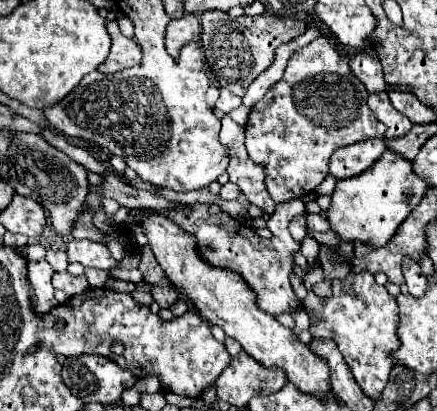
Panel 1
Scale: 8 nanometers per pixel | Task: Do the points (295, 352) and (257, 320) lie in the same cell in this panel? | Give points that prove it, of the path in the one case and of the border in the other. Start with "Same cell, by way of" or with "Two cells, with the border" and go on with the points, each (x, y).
Same cell, by way of (268, 345)

